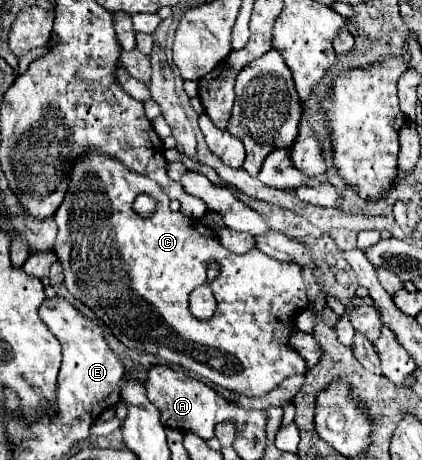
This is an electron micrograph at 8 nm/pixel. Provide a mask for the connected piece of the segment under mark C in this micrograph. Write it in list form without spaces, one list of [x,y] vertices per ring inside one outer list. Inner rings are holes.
[[[96,151],[80,155],[68,179],[68,191],[54,215],[58,225],[54,253],[64,269],[64,285],[110,327],[120,343],[158,355],[170,365],[184,367],[210,383],[246,397],[262,397],[286,377],[306,373],[306,363],[288,343],[288,327],[284,325],[310,305],[300,265],[270,259],[258,249],[246,255],[228,251],[200,219],[186,217],[180,211],[172,213],[168,209],[168,195],[164,195],[160,185],[140,173],[128,171],[120,159],[112,159],[110,155],[98,155]],[[138,193],[150,193],[158,201],[150,219],[140,219],[132,211],[132,201]],[[210,263],[218,263],[220,267],[218,277],[210,283],[218,309],[212,319],[198,321],[188,311],[188,295],[206,283]]]

